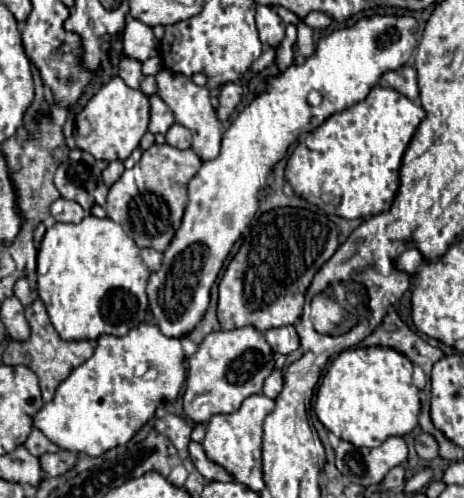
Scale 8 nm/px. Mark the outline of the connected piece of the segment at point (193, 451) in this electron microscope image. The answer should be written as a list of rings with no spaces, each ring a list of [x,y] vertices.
[[[192,441],[188,449],[190,449],[190,457],[192,457],[196,469],[198,469],[208,481],[232,481],[232,479],[234,479],[222,465],[214,463],[214,461],[210,461],[210,459],[206,457],[206,453],[204,453],[204,449],[202,449],[200,443],[194,443],[194,441]]]

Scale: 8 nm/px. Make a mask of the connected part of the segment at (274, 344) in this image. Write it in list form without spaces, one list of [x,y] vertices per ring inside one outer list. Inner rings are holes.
[[[294,325],[268,329],[266,331],[266,341],[270,343],[270,347],[272,347],[274,353],[282,353],[282,355],[290,355],[300,345],[300,337],[298,337]]]

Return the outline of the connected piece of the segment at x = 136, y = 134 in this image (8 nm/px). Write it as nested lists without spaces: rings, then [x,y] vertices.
[[[112,77],[82,109],[78,115],[88,121],[92,131],[90,135],[76,135],[76,147],[94,155],[94,159],[104,161],[124,161],[132,155],[132,151],[140,145],[142,135],[148,131],[150,121],[150,101],[140,89],[130,89],[122,83],[120,77]]]

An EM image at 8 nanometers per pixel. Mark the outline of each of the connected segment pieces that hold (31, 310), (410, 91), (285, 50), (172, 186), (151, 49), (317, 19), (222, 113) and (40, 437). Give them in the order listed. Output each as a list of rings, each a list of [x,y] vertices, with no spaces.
[[[36,299],[32,305],[26,307],[26,319],[30,323],[32,335],[26,343],[18,343],[18,341],[8,343],[8,347],[4,351],[4,365],[26,365],[26,367],[30,367],[40,379],[40,389],[42,389],[44,401],[50,401],[54,397],[56,387],[72,373],[72,369],[76,369],[86,359],[90,359],[90,355],[94,353],[94,347],[90,341],[62,341],[50,323],[50,317],[46,313],[42,299]]]
[[[414,54],[406,63],[406,67],[400,67],[398,71],[386,73],[384,75],[384,83],[388,83],[388,87],[396,89],[398,93],[406,95],[408,99],[416,101],[420,95],[420,87],[418,87],[418,77],[416,77],[416,69],[414,68]]]
[[[288,25],[284,41],[276,49],[276,59],[278,59],[278,69],[280,71],[282,71],[282,67],[288,67],[294,59],[294,43],[296,43],[296,25]]]
[[[166,143],[152,145],[144,151],[142,159],[132,169],[126,169],[124,175],[110,187],[106,201],[108,217],[120,223],[138,247],[154,247],[156,251],[164,251],[174,237],[174,231],[180,227],[182,213],[188,203],[186,185],[200,165],[202,159],[192,149],[182,151]]]
[[[128,19],[122,43],[124,43],[124,53],[136,61],[146,61],[150,57],[156,57],[160,49],[160,41],[154,37],[152,27],[136,19]]]
[[[312,11],[310,15],[304,17],[304,21],[312,27],[312,29],[326,29],[330,25],[330,17],[322,11]]]
[[[226,83],[226,85],[222,85],[220,97],[218,97],[220,103],[218,103],[218,109],[216,109],[218,119],[220,119],[222,123],[226,123],[226,121],[230,119],[232,111],[238,107],[240,99],[242,99],[242,87],[240,87],[240,85],[236,85],[236,83]]]
[[[32,429],[30,437],[28,437],[28,441],[26,441],[24,445],[26,445],[26,449],[28,449],[32,455],[36,455],[36,457],[40,457],[40,455],[44,455],[44,453],[56,453],[56,451],[60,449],[60,447],[54,445],[48,437],[44,437],[44,433],[38,431],[38,429]]]

